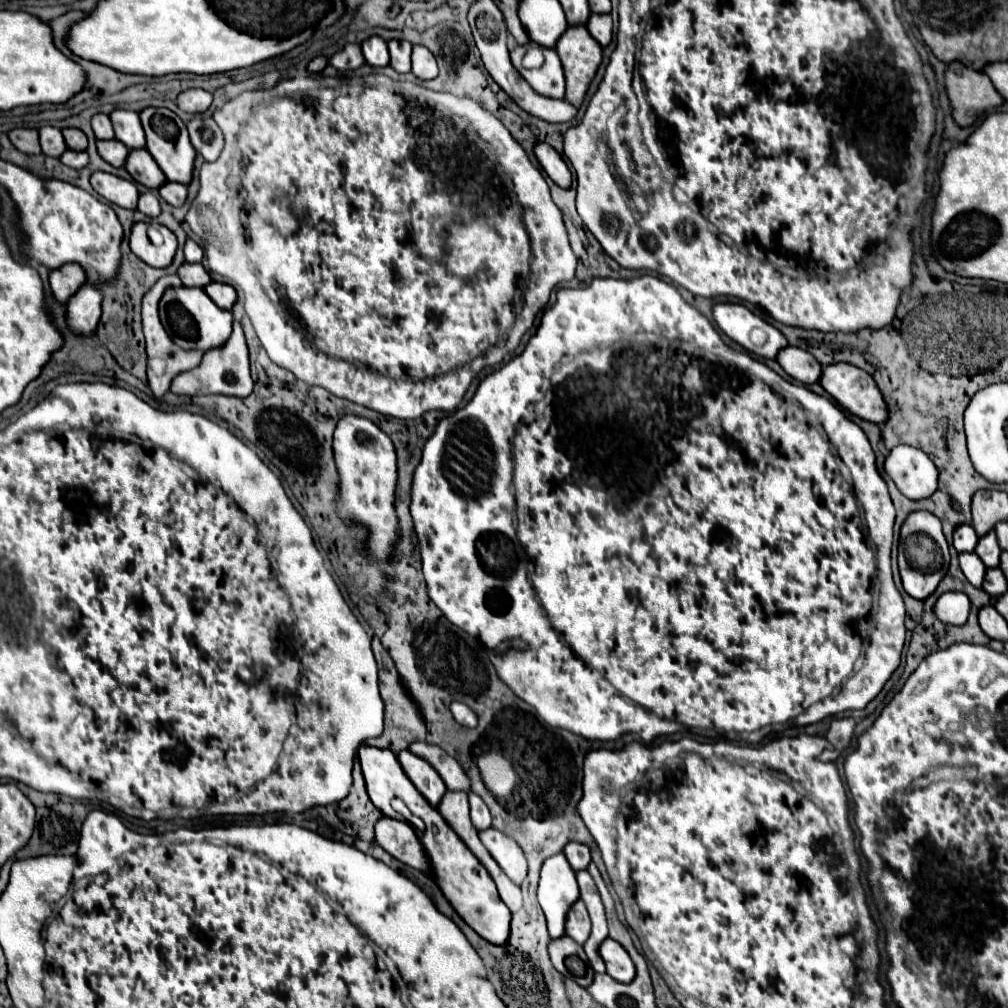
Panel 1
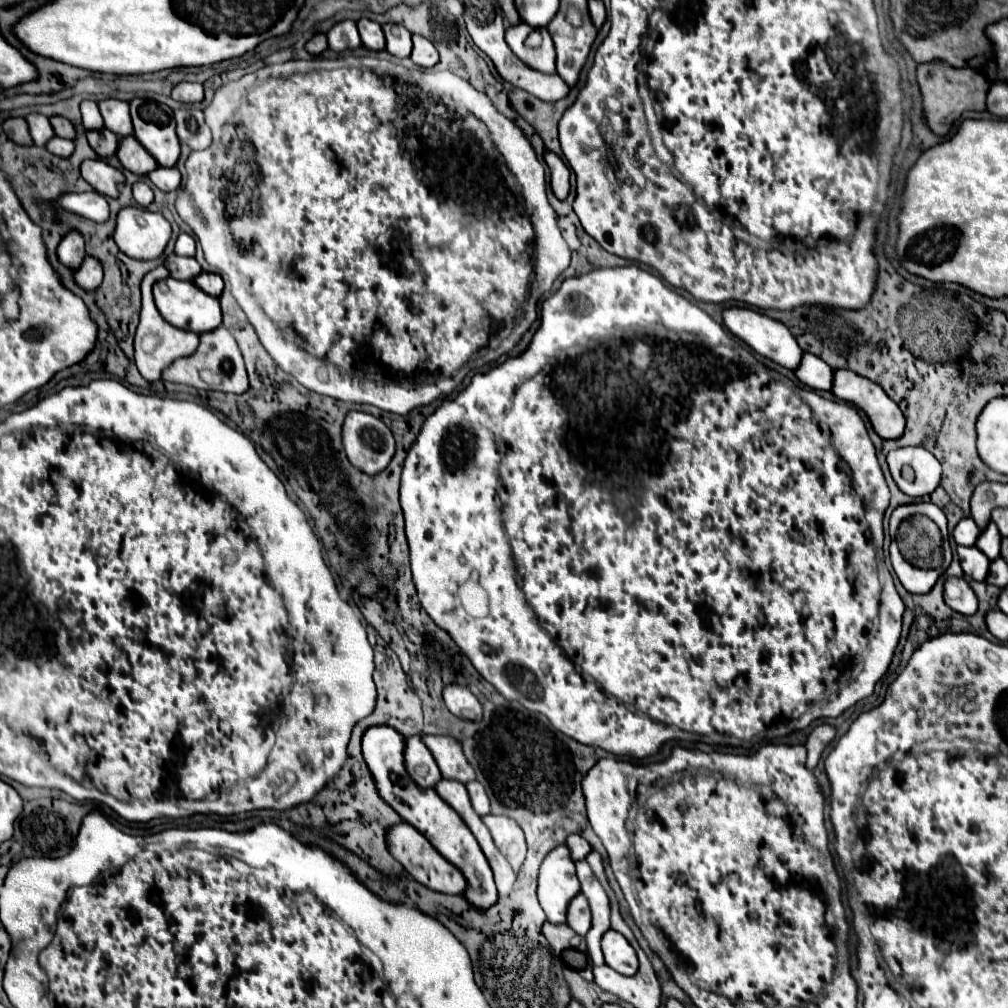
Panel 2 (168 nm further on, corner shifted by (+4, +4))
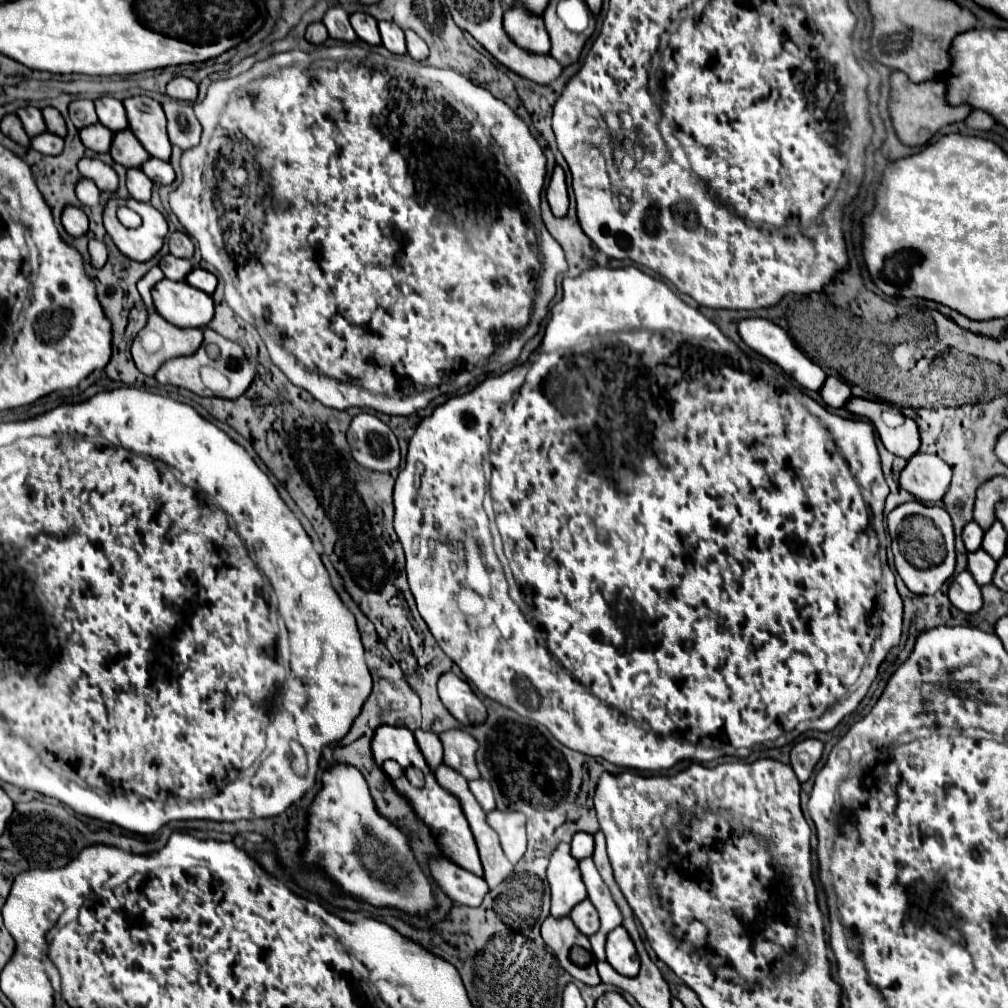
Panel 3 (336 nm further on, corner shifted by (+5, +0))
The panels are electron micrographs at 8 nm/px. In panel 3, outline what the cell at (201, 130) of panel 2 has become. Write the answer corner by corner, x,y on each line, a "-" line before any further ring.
167,101
163,103
163,111
167,115
167,131
171,145
181,147
183,151
199,145
201,125
191,105
181,105
179,101

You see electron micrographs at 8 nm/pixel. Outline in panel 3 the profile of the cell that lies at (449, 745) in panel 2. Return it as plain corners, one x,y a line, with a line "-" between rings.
461,729
443,731
439,737
445,747
443,763
453,767
455,771
459,771
467,781
479,777
479,769
477,769
477,761
475,761
479,743
467,731
461,731

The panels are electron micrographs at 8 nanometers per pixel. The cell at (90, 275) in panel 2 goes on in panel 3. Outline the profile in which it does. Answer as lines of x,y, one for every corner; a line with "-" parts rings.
89,239
89,253
91,253
91,265
93,267
103,267
107,261
107,247
99,239

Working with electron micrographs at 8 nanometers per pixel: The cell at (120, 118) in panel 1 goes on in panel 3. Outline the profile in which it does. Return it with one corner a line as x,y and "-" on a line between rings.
97,97
95,111
97,111
99,123
103,123
113,133
127,129
127,117
125,117
125,109
123,109
121,101
117,101
113,97

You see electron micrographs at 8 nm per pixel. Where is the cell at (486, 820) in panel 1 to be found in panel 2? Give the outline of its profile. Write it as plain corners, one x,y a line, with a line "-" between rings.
472,781
472,783
466,783
466,789
468,789
468,795
470,795
470,801
472,801
474,811
480,817
482,815
488,815
490,813
490,801
488,801
488,795
486,795
484,787
478,781

